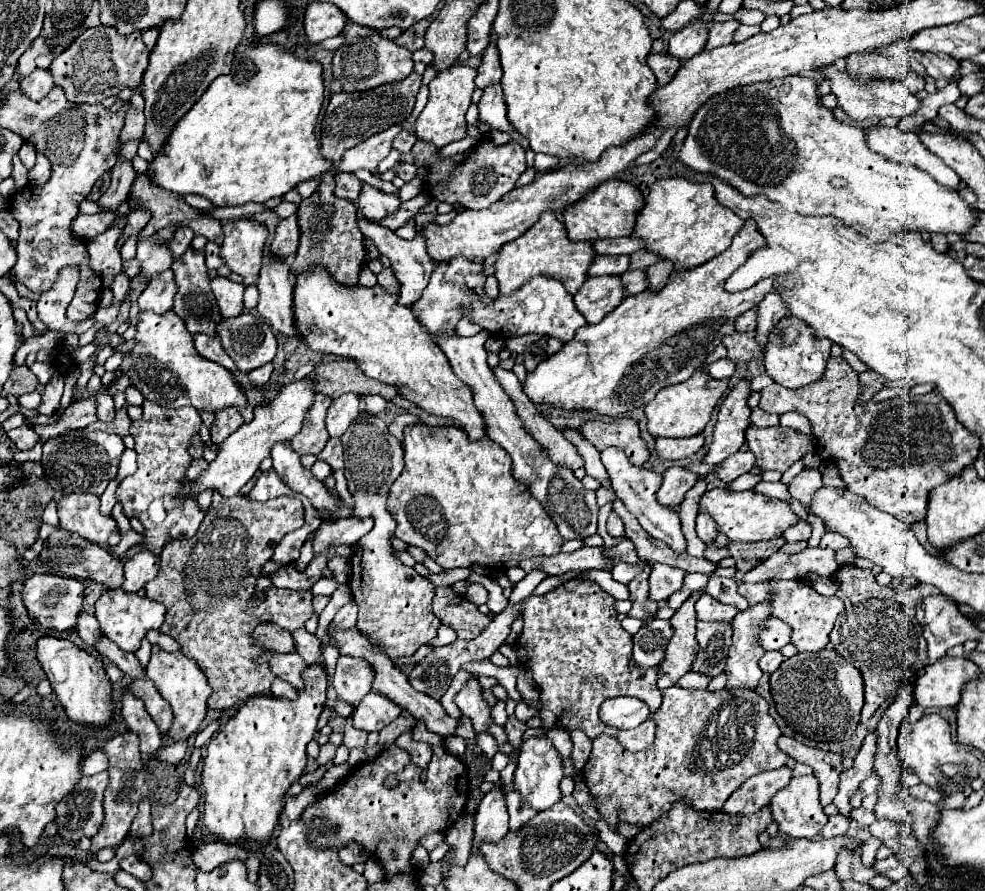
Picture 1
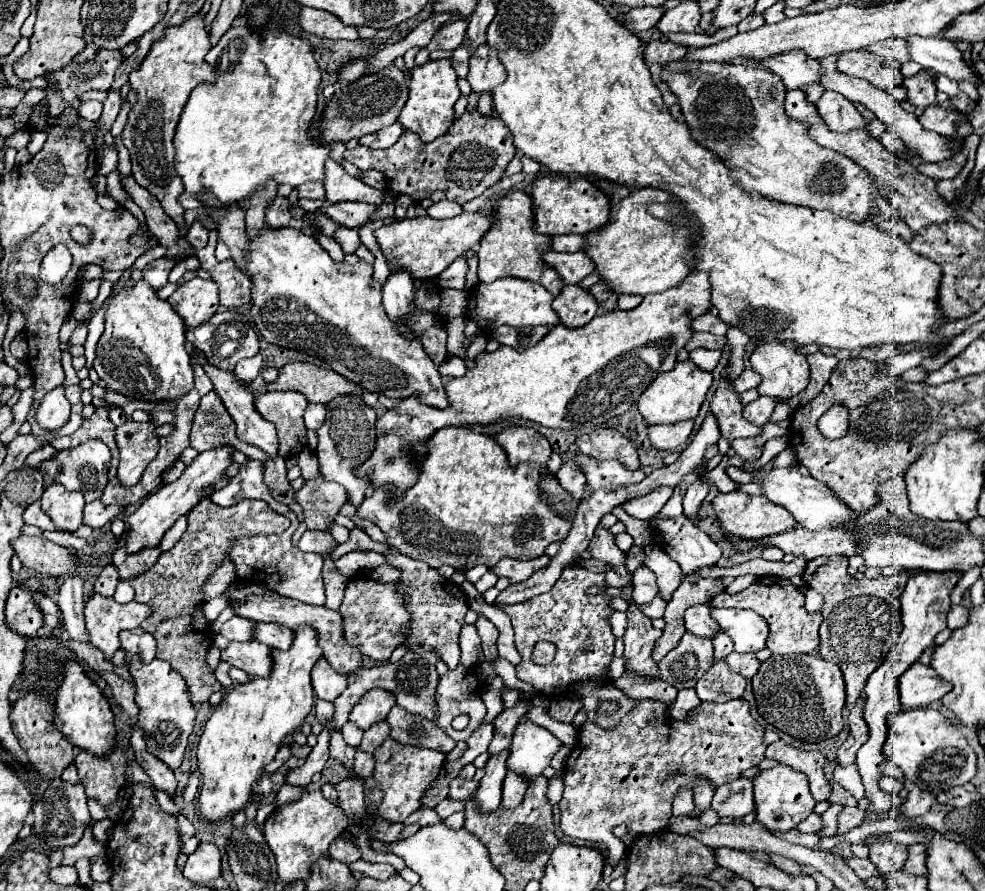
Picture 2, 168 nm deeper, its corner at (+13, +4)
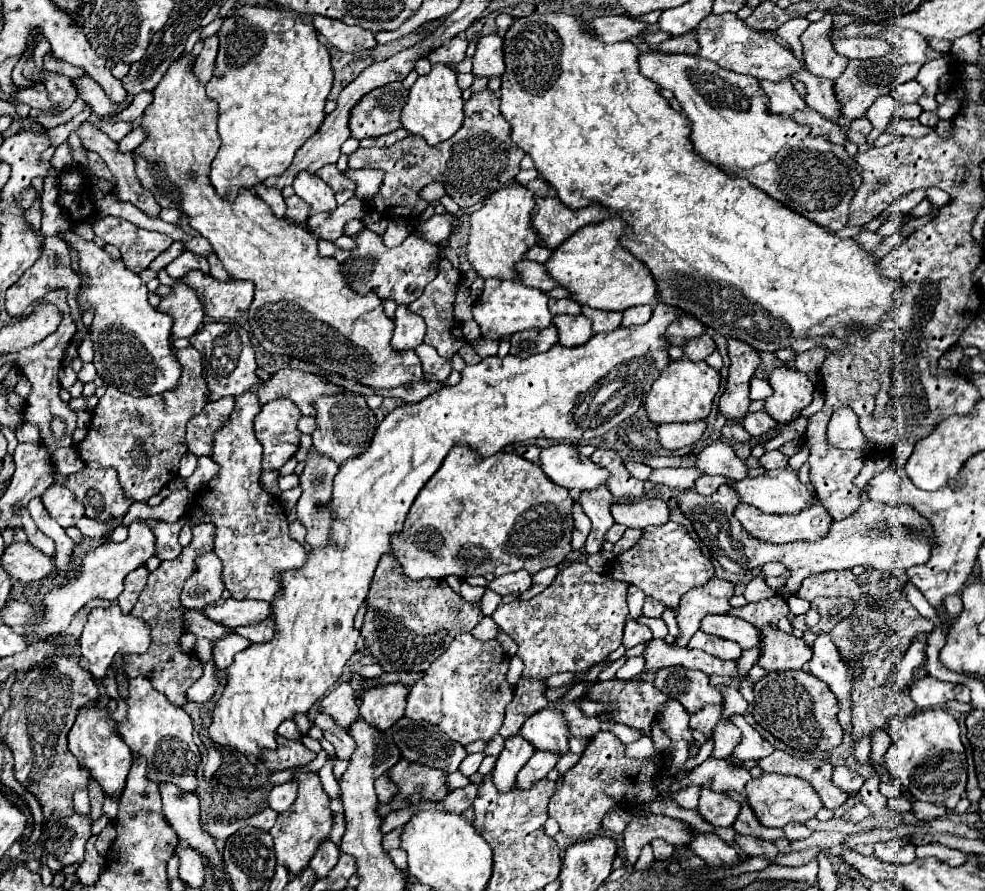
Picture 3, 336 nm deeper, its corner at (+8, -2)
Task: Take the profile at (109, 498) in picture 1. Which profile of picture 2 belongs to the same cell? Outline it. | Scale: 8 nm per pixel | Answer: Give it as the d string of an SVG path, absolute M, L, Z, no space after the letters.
M100 499L86 505L84 507L84 519L82 523L92 527L92 529L98 529L98 527L104 527L106 523L110 523L114 517L118 517L120 513L124 511L124 505L104 505Z

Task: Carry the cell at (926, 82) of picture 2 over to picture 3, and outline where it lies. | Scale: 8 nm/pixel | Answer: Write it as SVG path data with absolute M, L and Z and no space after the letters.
M909 81L905 85L899 85L891 95L899 103L917 103L925 95L925 87L919 81Z

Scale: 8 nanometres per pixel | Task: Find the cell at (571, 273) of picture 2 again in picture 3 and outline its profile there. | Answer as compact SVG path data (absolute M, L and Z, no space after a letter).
M521 261L521 265L517 265L517 271L521 273L521 283L523 285L529 285L529 287L535 287L535 289L541 289L541 291L551 291L555 287L561 287L553 277L549 277L549 271L543 263L537 263L537 261Z

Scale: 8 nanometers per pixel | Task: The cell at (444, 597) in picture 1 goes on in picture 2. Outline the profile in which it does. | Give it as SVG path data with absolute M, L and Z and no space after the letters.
M392 547L384 555L388 559L388 565L402 571L398 583L400 583L400 593L404 595L406 609L410 613L410 623L400 627L400 633L406 635L406 639L400 645L408 645L414 651L436 651L440 659L450 669L454 669L460 661L458 637L464 625L464 615L468 611L468 601L464 597L466 593L462 591L462 587L442 577L436 569L428 567L424 561L408 559L406 555L400 555Z

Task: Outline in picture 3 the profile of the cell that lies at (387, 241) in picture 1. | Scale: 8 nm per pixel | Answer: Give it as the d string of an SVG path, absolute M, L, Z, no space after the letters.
M397 305L395 309L395 333L391 339L391 345L397 351L403 349L415 349L423 343L425 337L425 321L409 311L407 305Z

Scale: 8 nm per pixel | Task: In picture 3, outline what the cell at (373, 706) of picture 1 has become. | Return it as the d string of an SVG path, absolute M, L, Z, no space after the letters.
M403 683L381 685L365 693L359 705L361 719L379 731L389 729L391 725L397 723L397 719L403 717L407 695L409 695L409 689Z

